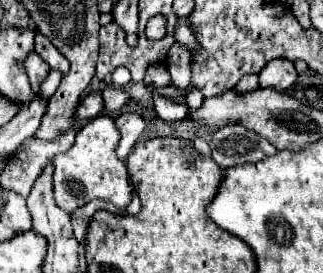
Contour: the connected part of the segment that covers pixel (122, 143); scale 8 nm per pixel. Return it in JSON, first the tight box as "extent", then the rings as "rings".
{"extent":[115,112,145,162],"rings":[[[123,112],[115,118],[115,122],[117,122],[117,128],[121,132],[121,140],[119,140],[119,146],[117,146],[117,156],[125,162],[129,152],[133,150],[135,142],[139,140],[143,128],[145,128],[145,120],[137,112]]]}

